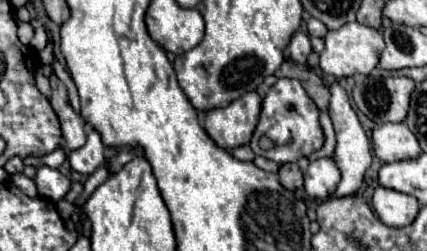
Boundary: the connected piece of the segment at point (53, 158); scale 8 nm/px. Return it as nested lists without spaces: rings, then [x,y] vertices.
[[[55,150],[49,152],[45,156],[29,156],[25,160],[25,164],[33,164],[33,166],[49,166],[49,168],[59,168],[65,160],[65,152],[63,150]]]

